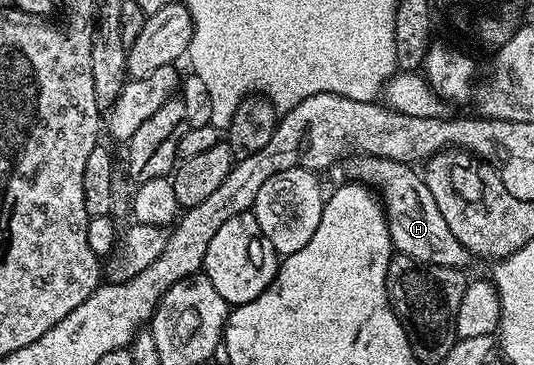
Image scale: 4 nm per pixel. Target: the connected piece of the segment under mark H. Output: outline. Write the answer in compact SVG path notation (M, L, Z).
M354 157L349 159L349 177L376 191L386 212L386 222L390 225L391 247L397 253L417 262L466 268L472 261L470 251L456 240L456 236L452 236L452 228L448 228L444 216L440 216L440 208L436 208L436 200L432 200L432 192L428 192L425 177L419 171L417 174L413 165L387 158Z

